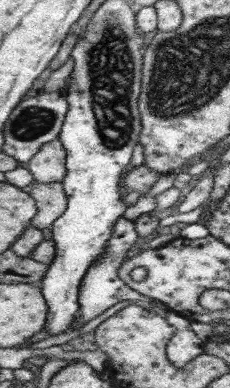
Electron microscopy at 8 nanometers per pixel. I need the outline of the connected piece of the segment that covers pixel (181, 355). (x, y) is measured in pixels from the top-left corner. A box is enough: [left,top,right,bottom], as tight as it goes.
[165,311,204,369]

